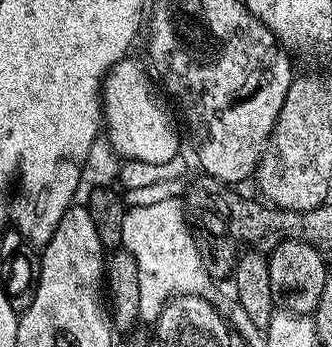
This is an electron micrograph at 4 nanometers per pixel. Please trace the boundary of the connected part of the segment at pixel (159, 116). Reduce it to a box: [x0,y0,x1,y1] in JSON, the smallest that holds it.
[101,57,179,167]

